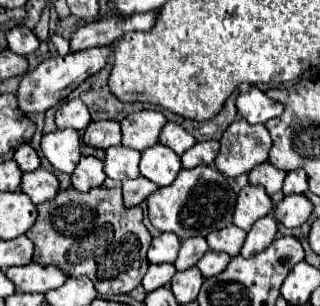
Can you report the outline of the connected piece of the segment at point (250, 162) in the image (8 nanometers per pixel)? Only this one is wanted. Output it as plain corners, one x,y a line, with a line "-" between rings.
235,120
221,136
221,150
215,158
215,166
221,174
235,178
267,162
269,148
271,136
263,124
251,126
245,120

